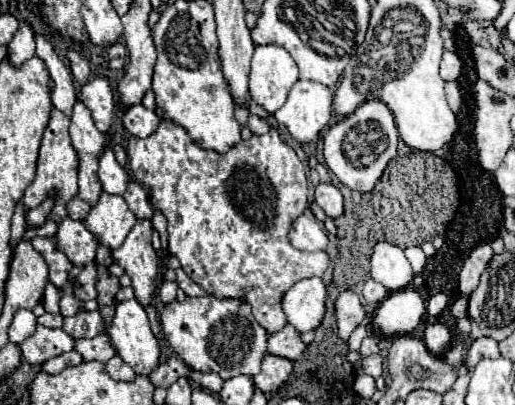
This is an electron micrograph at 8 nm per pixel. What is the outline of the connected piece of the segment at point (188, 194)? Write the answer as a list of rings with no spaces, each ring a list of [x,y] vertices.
[[[158,107],[156,115],[160,117],[156,131],[148,139],[130,137],[126,151],[136,181],[150,187],[152,205],[156,205],[168,219],[168,251],[180,259],[188,277],[208,295],[226,299],[238,297],[240,291],[240,295],[252,305],[254,319],[268,333],[280,331],[286,325],[284,311],[280,307],[282,295],[300,277],[322,277],[330,265],[330,255],[326,251],[298,251],[288,239],[292,221],[308,207],[308,179],[304,163],[298,159],[296,151],[280,139],[274,127],[266,135],[252,135],[246,141],[242,139],[228,153],[220,155],[194,143],[188,131],[166,119]]]

